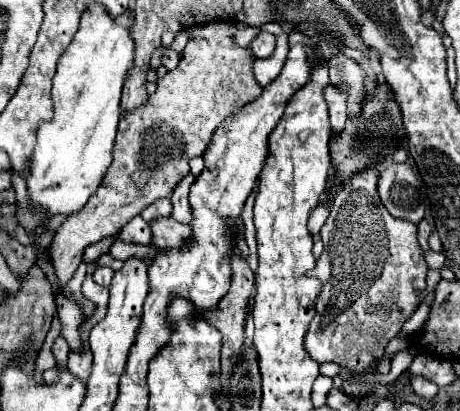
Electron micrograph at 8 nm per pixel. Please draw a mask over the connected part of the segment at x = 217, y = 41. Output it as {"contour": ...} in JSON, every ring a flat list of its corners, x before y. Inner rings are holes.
{"contour":[[208,23,188,29,194,39,190,39,182,51,178,67,156,81,156,93,152,93,144,105,120,115,116,151,122,153,134,139,140,139,140,149,136,151,134,161,114,159,102,185,88,199,88,205,58,227,56,237,48,247,48,259,54,265,58,289,72,279,74,271,82,263,86,245,112,237,144,207,156,199,170,197,178,181,188,175,188,161,208,149,212,135,222,121,262,93,252,75,254,57,248,49,234,45,234,31,236,29,228,23]]}

